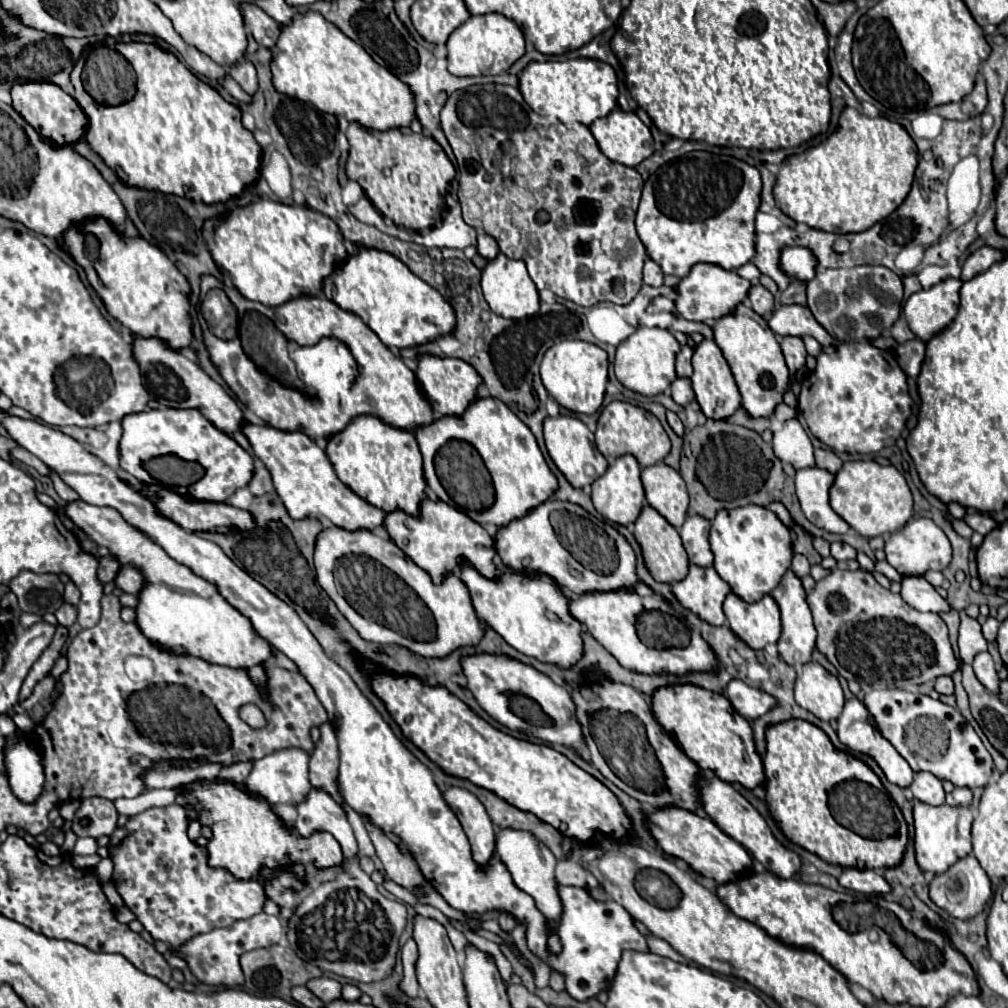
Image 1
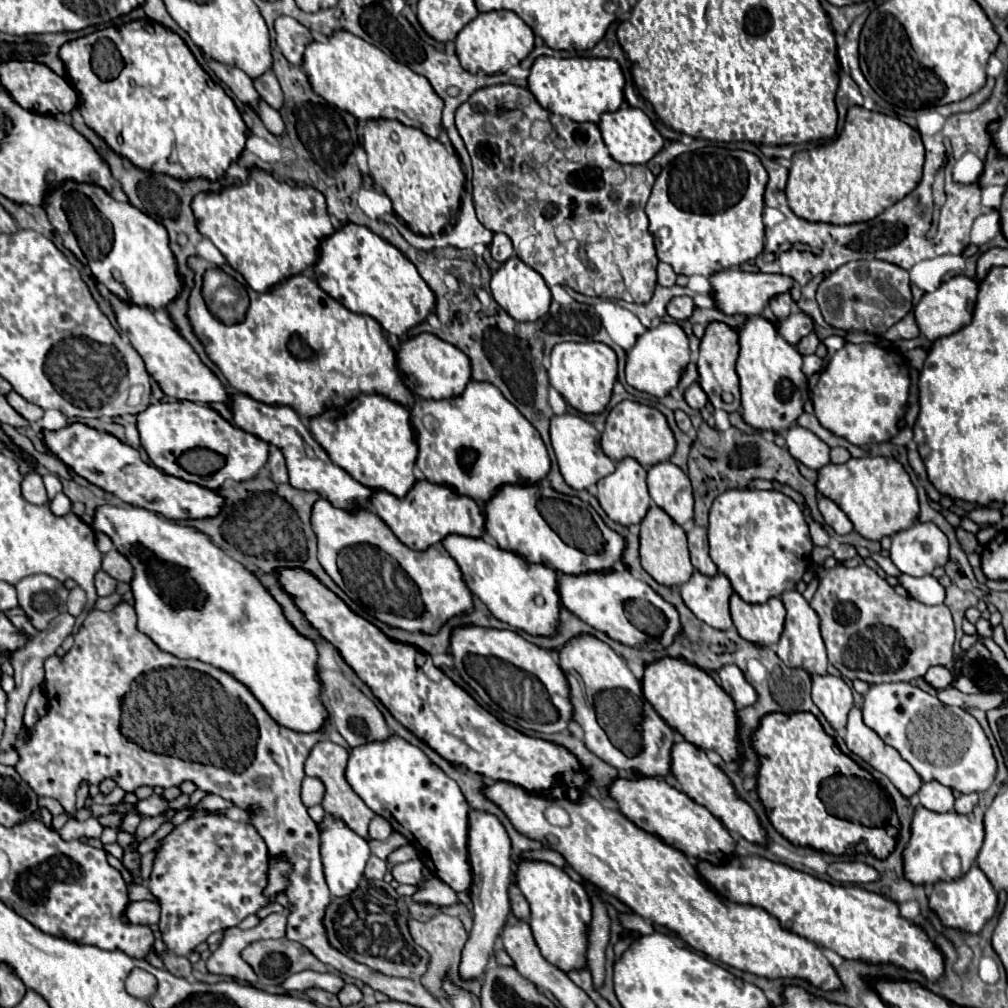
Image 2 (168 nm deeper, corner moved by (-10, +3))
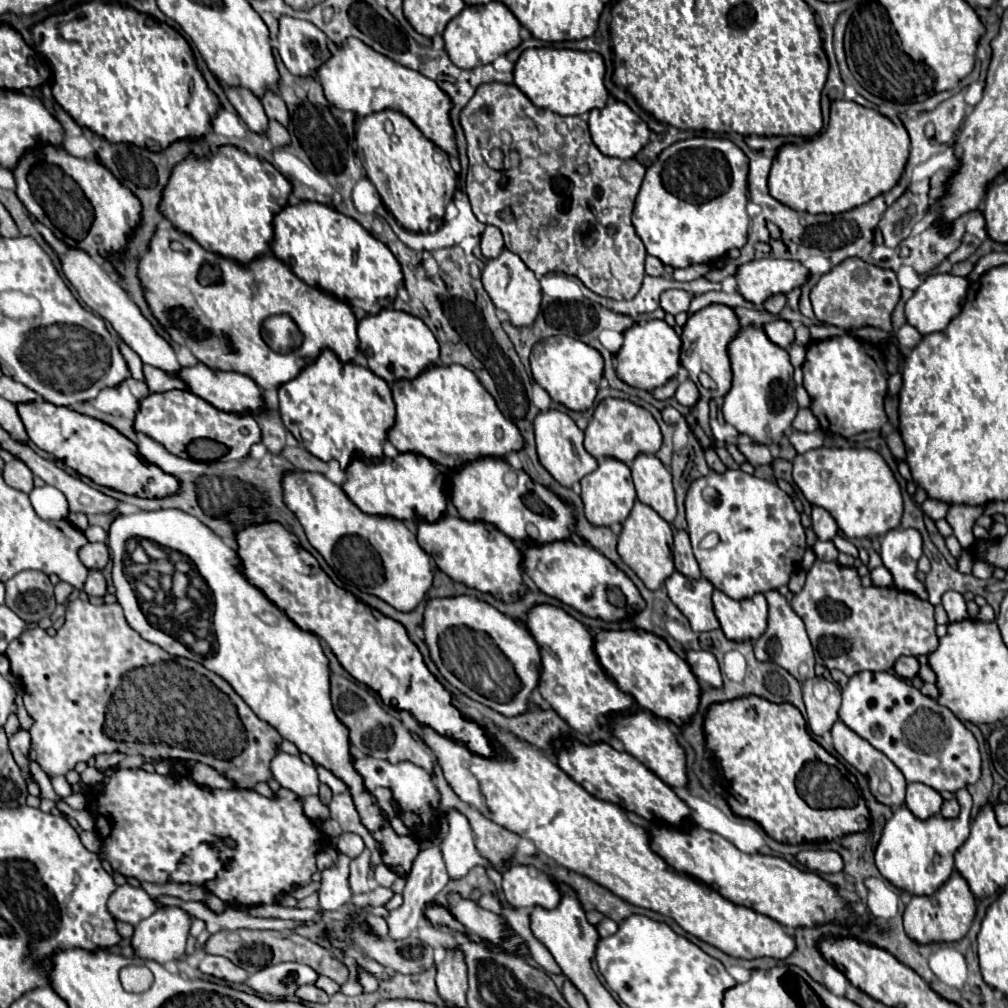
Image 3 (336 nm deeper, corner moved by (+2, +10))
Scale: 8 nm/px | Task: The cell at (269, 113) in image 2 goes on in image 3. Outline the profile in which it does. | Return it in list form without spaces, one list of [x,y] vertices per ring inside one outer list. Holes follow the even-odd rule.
[[[268,120],[268,126],[266,126],[264,134],[266,134],[266,138],[270,140],[270,144],[274,148],[280,148],[280,146],[288,144],[288,130],[276,120]]]

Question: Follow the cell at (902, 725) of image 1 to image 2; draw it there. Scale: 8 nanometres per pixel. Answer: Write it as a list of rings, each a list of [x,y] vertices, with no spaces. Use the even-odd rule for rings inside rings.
[[[910,683],[870,685],[862,703],[862,719],[912,765],[922,781],[938,781],[960,793],[984,793],[996,777],[996,759],[980,723],[968,711],[944,705]]]

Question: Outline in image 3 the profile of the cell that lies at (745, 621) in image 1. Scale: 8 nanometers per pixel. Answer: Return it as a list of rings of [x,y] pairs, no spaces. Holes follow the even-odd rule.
[[[714,590],[712,602],[720,628],[730,640],[754,642],[764,634],[768,620],[768,604],[764,594],[756,594],[746,600],[732,600],[724,592]]]

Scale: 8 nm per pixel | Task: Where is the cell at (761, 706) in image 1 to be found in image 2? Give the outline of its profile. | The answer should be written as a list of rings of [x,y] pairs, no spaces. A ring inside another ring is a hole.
[[[724,665],[724,667],[720,667],[720,671],[716,671],[716,677],[720,679],[720,687],[732,697],[736,709],[752,705],[756,701],[756,691],[744,679],[742,671],[736,665]]]

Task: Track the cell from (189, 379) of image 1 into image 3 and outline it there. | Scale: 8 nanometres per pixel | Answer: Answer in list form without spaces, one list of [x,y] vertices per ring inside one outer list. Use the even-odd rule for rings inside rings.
[[[70,248],[66,256],[60,256],[60,260],[62,260],[62,270],[64,270],[66,278],[78,290],[80,298],[84,300],[84,304],[90,306],[90,310],[94,310],[100,318],[104,318],[106,322],[110,322],[112,328],[116,330],[116,334],[120,336],[120,340],[124,340],[140,356],[140,360],[144,364],[160,368],[170,378],[178,378],[180,376],[182,366],[178,364],[172,346],[152,328],[152,324],[144,318],[144,314],[140,312],[140,308],[134,304],[134,300],[116,282],[116,278],[112,274],[108,274],[92,256],[88,256],[86,252],[80,252],[76,248]]]

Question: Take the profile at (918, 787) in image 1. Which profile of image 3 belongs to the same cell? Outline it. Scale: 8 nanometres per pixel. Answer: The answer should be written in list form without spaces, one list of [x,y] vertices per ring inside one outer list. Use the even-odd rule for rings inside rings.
[[[920,782],[908,784],[908,788],[906,788],[906,806],[918,818],[930,818],[934,814],[940,814],[942,796],[926,784],[920,784]]]

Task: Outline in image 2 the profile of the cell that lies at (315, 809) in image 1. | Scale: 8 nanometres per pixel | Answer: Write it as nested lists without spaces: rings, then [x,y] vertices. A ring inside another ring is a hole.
[[[326,815],[324,817],[324,825],[322,825],[322,833],[320,833],[320,851],[322,851],[322,863],[324,863],[324,875],[326,875],[326,883],[330,887],[330,893],[334,897],[348,897],[352,895],[352,891],[356,891],[360,879],[362,879],[362,871],[364,865],[370,857],[370,847],[368,843],[356,835],[354,831],[350,831],[342,819],[334,817],[334,815]]]

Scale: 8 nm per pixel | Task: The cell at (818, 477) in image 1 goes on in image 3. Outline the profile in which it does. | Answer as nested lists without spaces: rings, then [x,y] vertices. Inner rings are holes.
[[[814,506],[812,508],[812,526],[814,526],[814,532],[820,540],[832,540],[836,534],[838,534],[838,524],[836,520],[830,516],[828,510],[820,508],[820,506]]]

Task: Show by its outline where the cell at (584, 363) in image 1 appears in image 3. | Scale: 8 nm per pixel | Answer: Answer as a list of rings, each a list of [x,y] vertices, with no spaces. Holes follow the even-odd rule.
[[[570,336],[544,338],[534,346],[530,356],[530,366],[534,380],[550,394],[554,402],[564,404],[566,408],[576,412],[592,408],[604,368],[604,358],[596,348]]]

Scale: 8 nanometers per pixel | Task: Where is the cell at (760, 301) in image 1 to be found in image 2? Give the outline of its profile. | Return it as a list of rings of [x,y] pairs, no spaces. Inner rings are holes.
[[[790,293],[776,295],[776,297],[772,297],[772,301],[770,301],[770,309],[772,309],[772,313],[774,313],[778,319],[786,319],[786,317],[792,313],[792,305],[794,305],[794,301],[792,301]]]

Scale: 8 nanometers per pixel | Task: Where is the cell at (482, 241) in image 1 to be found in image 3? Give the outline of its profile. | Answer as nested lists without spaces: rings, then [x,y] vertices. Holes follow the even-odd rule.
[[[486,226],[484,234],[482,234],[482,240],[480,240],[480,248],[482,248],[482,254],[486,258],[496,258],[504,248],[502,232],[496,226]]]

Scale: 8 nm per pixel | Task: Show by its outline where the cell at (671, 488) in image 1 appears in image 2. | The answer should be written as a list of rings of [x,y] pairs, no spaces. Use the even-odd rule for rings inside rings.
[[[670,461],[656,463],[648,469],[646,483],[652,501],[678,525],[692,519],[692,487],[688,475],[680,467]]]

